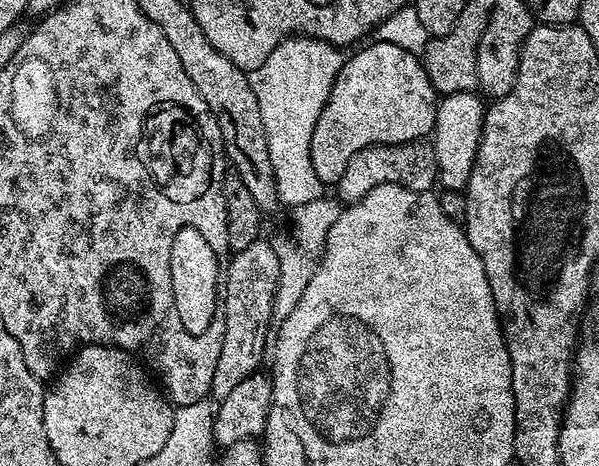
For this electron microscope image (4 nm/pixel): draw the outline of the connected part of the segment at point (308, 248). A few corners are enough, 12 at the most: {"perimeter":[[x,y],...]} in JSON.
{"perimeter":[[342,204],[292,208],[293,235],[272,240],[279,259],[279,325],[299,305],[315,256]]}

